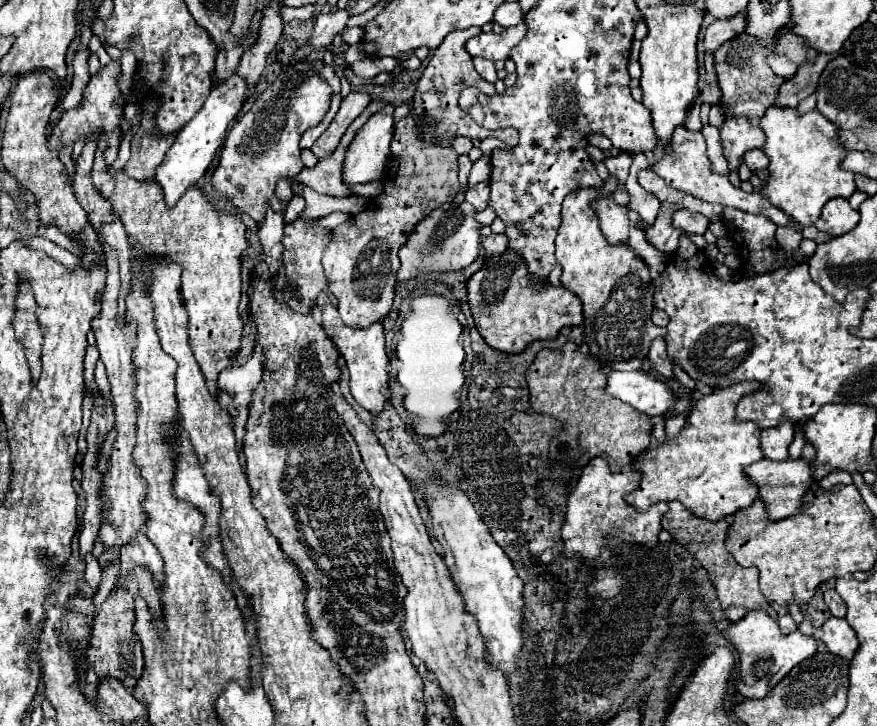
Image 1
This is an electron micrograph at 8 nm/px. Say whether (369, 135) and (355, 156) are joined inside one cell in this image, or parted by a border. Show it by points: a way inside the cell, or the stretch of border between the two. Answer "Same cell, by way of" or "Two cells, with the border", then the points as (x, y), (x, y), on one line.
Same cell, by way of (367, 154)

